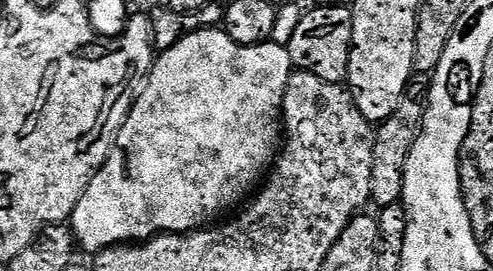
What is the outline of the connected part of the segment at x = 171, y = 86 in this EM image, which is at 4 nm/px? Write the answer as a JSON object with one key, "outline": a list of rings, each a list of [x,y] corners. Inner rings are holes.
{"outline":[[[222,29],[194,31],[192,35],[184,35],[181,41],[177,41],[177,45],[162,52],[154,60],[151,73],[147,76],[142,91],[136,95],[127,120],[123,122],[119,134],[115,136],[114,149],[107,154],[107,160],[89,181],[81,201],[77,201],[73,209],[69,226],[76,244],[82,250],[84,247],[85,250],[91,251],[90,253],[98,253],[110,247],[130,244],[132,241],[154,239],[156,235],[185,235],[188,231],[202,231],[208,225],[222,220],[224,218],[222,215],[226,211],[234,212],[260,186],[261,180],[268,174],[269,168],[274,164],[281,150],[283,98],[292,74],[291,58],[284,44],[268,41],[252,47],[242,47],[231,40]],[[118,151],[123,154],[123,159],[127,163],[119,163]]]}

